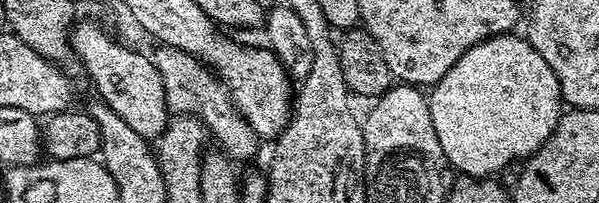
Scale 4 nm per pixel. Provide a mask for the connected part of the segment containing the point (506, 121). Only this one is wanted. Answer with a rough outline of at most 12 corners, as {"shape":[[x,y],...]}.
{"shape":[[523,36],[466,51],[427,94],[465,177],[537,153],[562,112]]}

